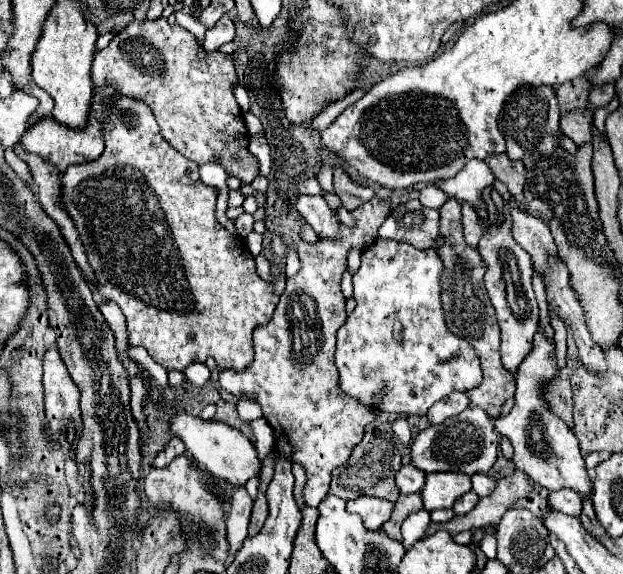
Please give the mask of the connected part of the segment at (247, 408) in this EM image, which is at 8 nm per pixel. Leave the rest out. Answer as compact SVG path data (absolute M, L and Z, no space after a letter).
M240 399L240 403L238 403L238 415L240 415L240 419L242 421L254 421L254 419L258 419L258 417L262 417L262 409L260 409L260 405L258 403L252 403L250 399Z

